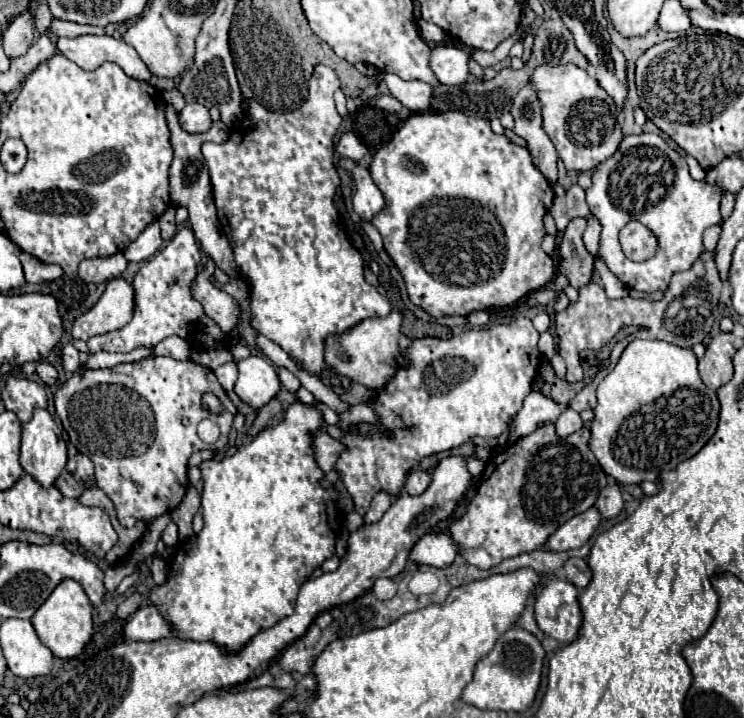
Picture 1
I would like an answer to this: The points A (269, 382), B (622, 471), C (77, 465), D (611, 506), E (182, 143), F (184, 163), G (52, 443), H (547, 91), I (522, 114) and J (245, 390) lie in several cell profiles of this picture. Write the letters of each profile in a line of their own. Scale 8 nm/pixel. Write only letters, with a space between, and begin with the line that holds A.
A J
B
C
D
E F
G
H
I

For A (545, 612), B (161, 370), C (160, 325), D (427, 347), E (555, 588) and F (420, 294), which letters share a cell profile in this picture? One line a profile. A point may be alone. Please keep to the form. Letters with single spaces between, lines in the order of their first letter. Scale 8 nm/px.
A E
B
C
D
F

